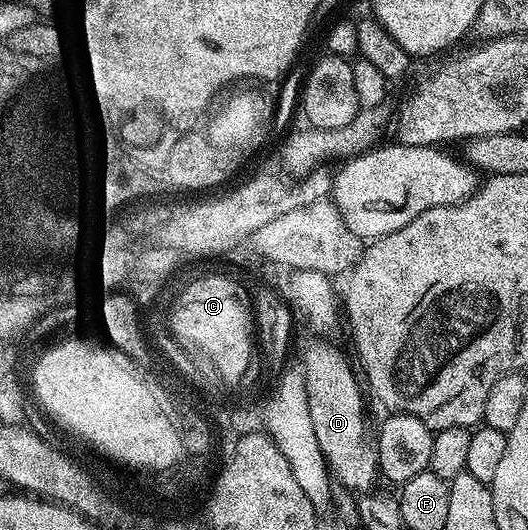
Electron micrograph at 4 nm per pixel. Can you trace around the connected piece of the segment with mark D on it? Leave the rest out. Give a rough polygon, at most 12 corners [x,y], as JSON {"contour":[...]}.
{"contour":[[335,346],[310,350],[309,420],[328,469],[374,491],[365,390]]}

